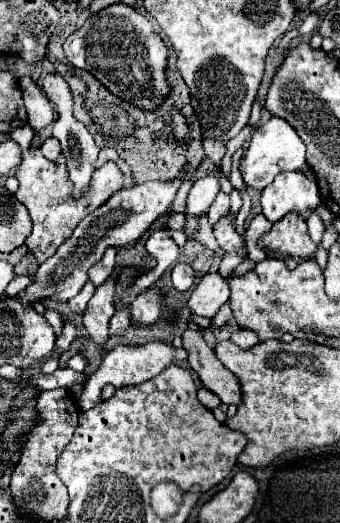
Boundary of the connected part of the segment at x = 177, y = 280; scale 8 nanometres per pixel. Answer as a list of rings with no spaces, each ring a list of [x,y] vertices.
[[[176,263],[172,269],[172,285],[178,291],[188,291],[196,281],[196,273],[188,263]]]

